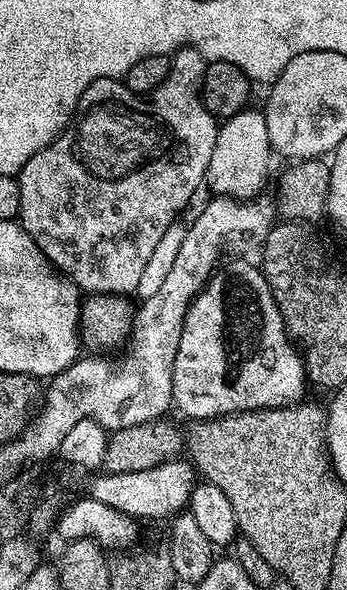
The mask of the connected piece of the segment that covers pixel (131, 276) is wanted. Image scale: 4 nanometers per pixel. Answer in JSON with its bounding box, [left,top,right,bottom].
[17,48,219,296]

